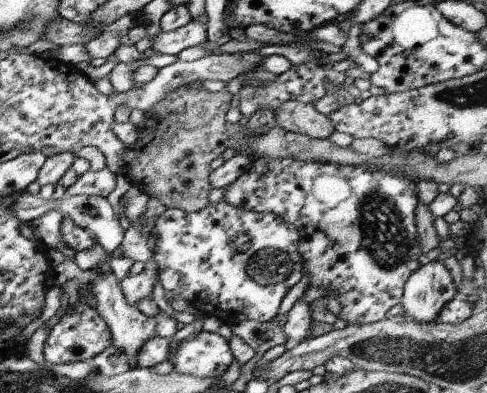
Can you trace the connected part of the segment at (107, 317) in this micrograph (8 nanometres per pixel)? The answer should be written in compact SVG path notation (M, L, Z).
M102 262L94 268L100 267L99 276L89 282L92 288L93 296L96 300L96 311L103 321L106 322L109 332L111 333L111 342L125 355L129 369L137 368L135 366L136 356L140 347L145 341L155 337L169 338L173 336L175 329L175 320L166 316L163 311L159 311L152 317L145 316L137 310L137 307L127 304L122 295L122 290L118 285L118 281L113 277L107 262Z

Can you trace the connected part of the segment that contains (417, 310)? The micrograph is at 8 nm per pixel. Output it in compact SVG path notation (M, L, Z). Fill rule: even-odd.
M437 258L419 265L404 282L403 313L417 322L436 320L440 308L455 295L449 271Z

